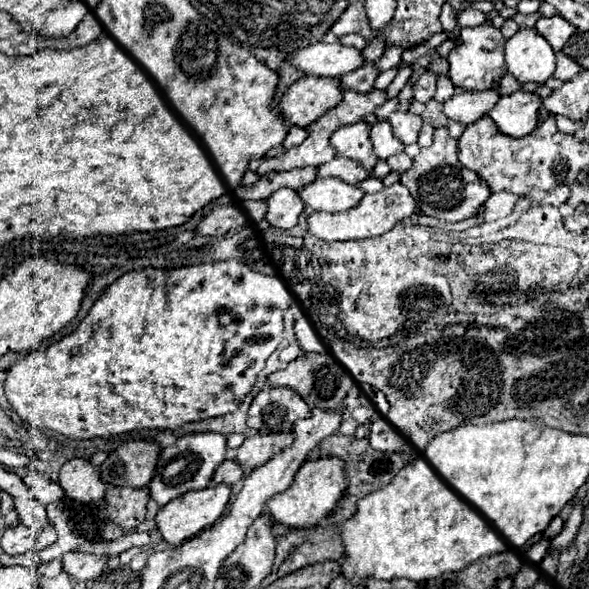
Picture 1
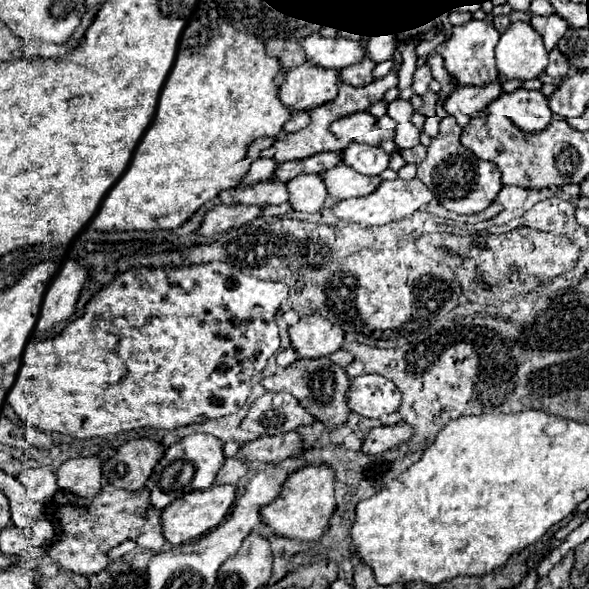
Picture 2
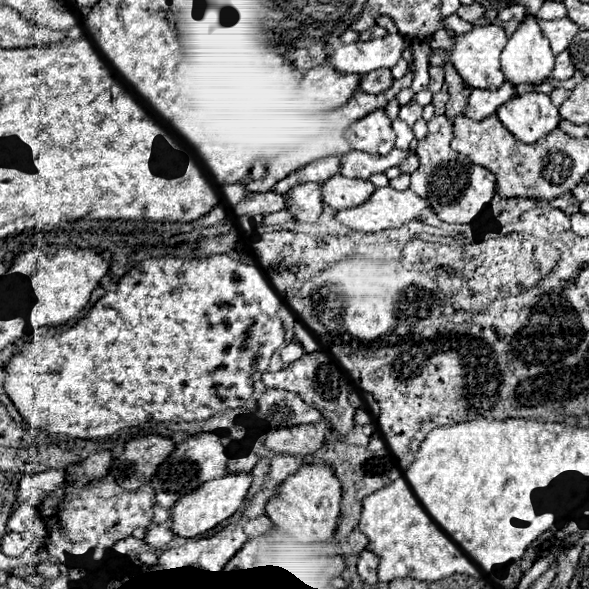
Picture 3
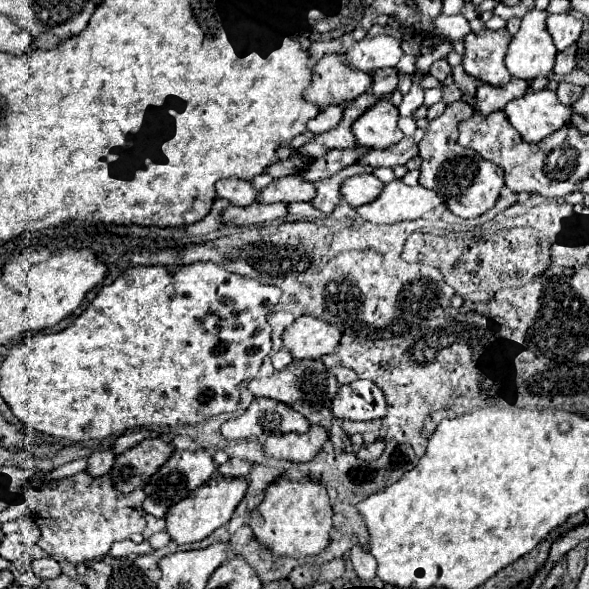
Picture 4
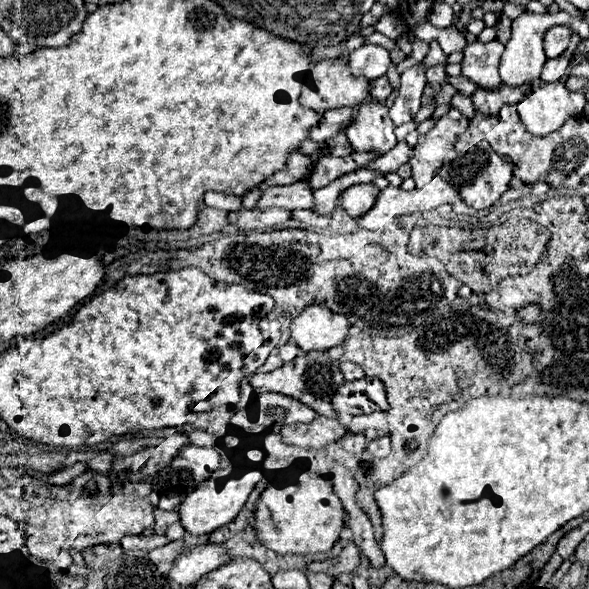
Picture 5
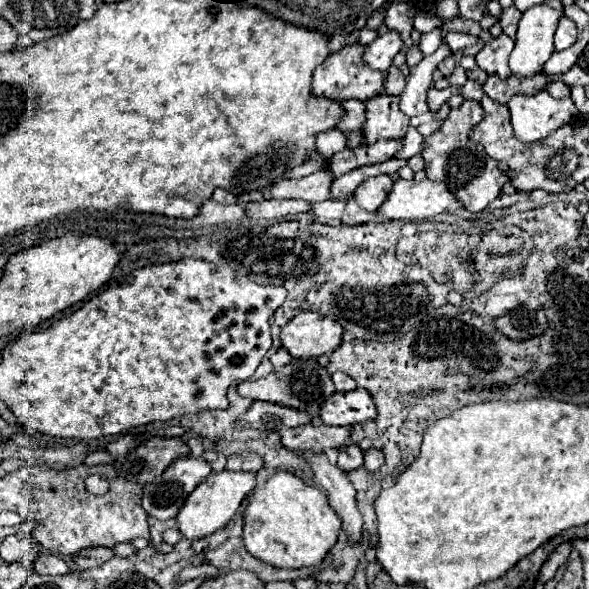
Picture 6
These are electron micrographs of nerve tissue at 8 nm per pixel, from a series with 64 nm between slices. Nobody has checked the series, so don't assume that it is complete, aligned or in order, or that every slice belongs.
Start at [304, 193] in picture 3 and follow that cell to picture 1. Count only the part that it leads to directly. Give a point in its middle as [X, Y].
[283, 209]

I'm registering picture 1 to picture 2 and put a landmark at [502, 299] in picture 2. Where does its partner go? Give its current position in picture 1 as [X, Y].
[492, 306]

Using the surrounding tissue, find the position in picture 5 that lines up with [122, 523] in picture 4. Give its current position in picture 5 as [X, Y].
[130, 516]

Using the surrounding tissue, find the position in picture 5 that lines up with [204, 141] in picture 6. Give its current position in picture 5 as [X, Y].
[196, 148]

